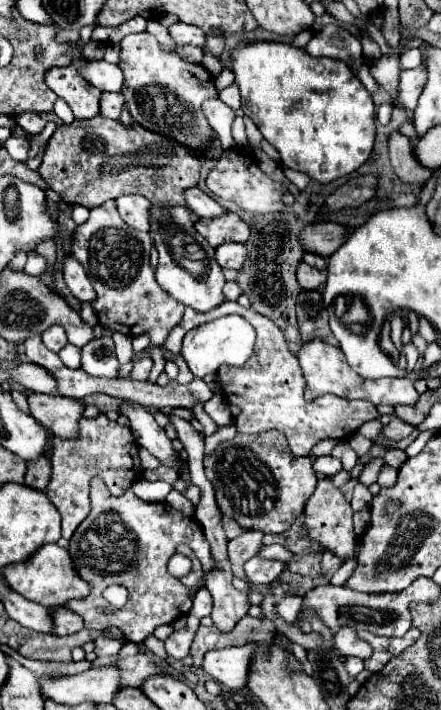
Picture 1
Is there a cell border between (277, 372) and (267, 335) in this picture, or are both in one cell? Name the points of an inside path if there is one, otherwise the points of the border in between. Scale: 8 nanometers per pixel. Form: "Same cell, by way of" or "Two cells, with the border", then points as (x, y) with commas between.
Same cell, by way of (271, 354)

